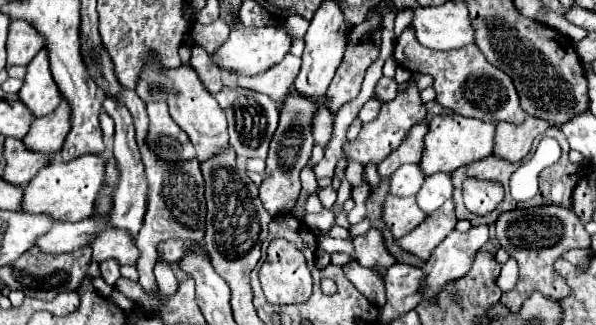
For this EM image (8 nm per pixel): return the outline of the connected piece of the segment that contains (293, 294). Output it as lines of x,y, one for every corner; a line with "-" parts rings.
274,239
269,243
267,258
260,267
258,275
260,285
270,303
304,303
306,299
310,299
312,293
310,269
306,265
302,251
286,239

